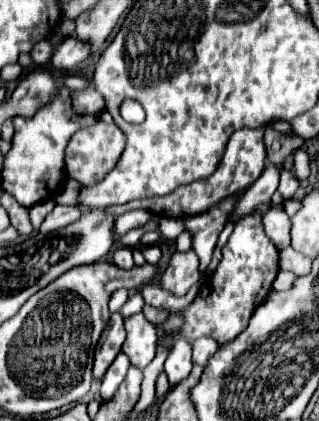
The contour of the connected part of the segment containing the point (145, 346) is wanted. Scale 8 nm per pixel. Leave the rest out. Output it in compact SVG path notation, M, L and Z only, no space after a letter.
M143 313L131 315L125 319L125 329L127 329L127 339L123 343L123 353L131 359L131 365L145 369L157 349L157 329L151 321L145 319Z

